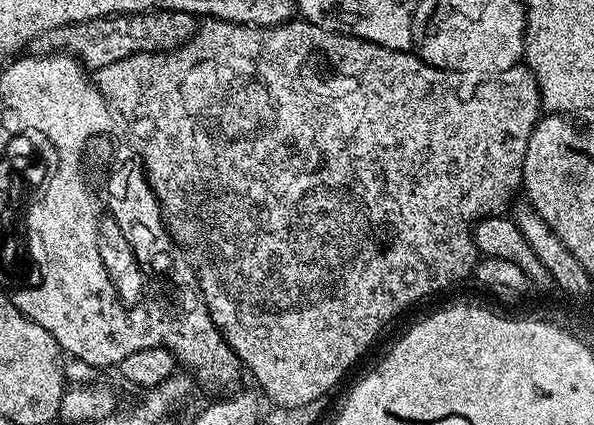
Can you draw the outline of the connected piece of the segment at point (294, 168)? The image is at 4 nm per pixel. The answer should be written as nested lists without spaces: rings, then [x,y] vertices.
[[[211,19],[207,22],[208,27],[201,26],[196,34],[180,47],[171,51],[143,51],[137,55],[126,57],[122,61],[114,61],[114,65],[106,65],[94,72],[94,82],[104,95],[109,108],[120,115],[125,115],[132,122],[132,131],[140,142],[140,155],[144,172],[148,183],[157,197],[157,201],[163,208],[164,224],[167,231],[172,235],[174,242],[187,255],[192,268],[196,273],[196,279],[200,284],[201,297],[208,307],[209,315],[214,325],[223,335],[225,341],[236,352],[243,370],[248,371],[256,378],[255,386],[262,392],[265,400],[269,399],[272,407],[297,407],[298,405],[310,405],[310,401],[318,401],[327,396],[327,391],[332,391],[340,383],[340,378],[363,357],[368,351],[368,346],[376,339],[376,334],[391,321],[395,315],[400,315],[411,303],[456,283],[460,275],[471,276],[476,270],[478,252],[474,238],[474,225],[479,223],[485,216],[499,215],[502,208],[500,203],[508,203],[512,194],[521,190],[524,182],[524,162],[526,161],[526,145],[530,145],[530,133],[534,133],[536,123],[542,118],[542,104],[540,90],[534,73],[527,65],[517,65],[506,69],[506,73],[498,73],[498,77],[487,79],[475,84],[471,89],[472,96],[463,99],[452,88],[449,72],[441,71],[438,67],[432,67],[418,56],[411,55],[409,51],[395,51],[383,47],[378,43],[371,43],[365,39],[359,39],[353,35],[339,35],[337,31],[327,31],[318,25],[307,21],[289,21],[280,24],[279,27],[243,27],[240,23],[227,23],[224,19]]]

